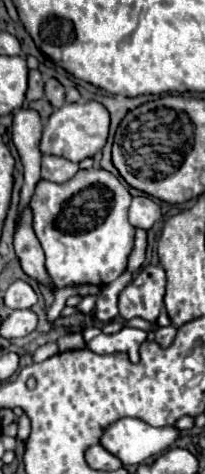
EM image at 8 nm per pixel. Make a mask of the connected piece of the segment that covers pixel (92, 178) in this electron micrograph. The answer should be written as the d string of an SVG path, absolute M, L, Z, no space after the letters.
M102 168L78 170L76 176L64 184L56 184L50 180L38 182L32 202L30 202L32 228L44 248L48 274L54 278L54 282L60 288L80 286L80 284L106 286L114 282L126 270L128 256L134 248L134 232L136 232L136 228L128 222L130 202L132 202L132 196L128 188L114 174Z

